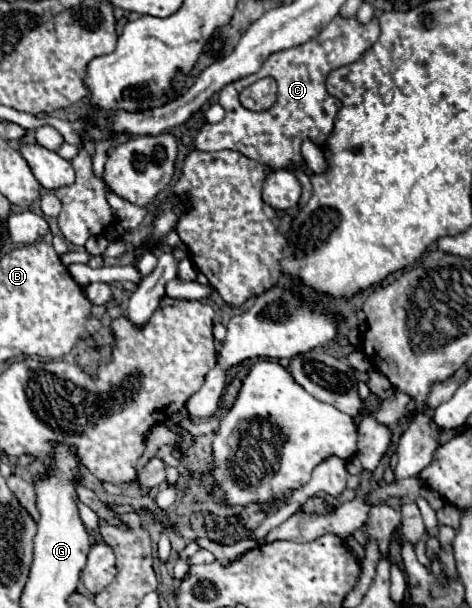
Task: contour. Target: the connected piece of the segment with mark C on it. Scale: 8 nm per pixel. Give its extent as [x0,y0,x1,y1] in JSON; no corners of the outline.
[195,17,379,169]

